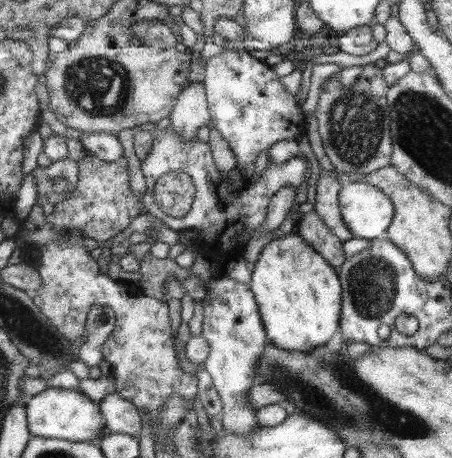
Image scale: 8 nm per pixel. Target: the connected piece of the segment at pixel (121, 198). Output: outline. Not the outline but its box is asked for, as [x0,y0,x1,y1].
[48,152,141,240]

